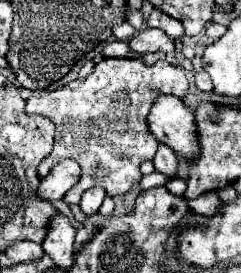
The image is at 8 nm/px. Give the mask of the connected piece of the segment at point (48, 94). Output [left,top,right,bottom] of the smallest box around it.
[26,52,188,204]

